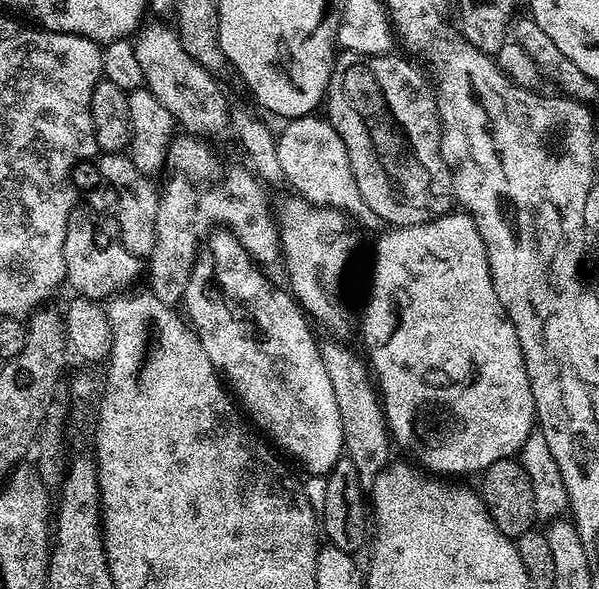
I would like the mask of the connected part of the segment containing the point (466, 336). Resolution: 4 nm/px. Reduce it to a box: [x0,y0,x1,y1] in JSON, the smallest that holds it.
[361,210,537,478]

